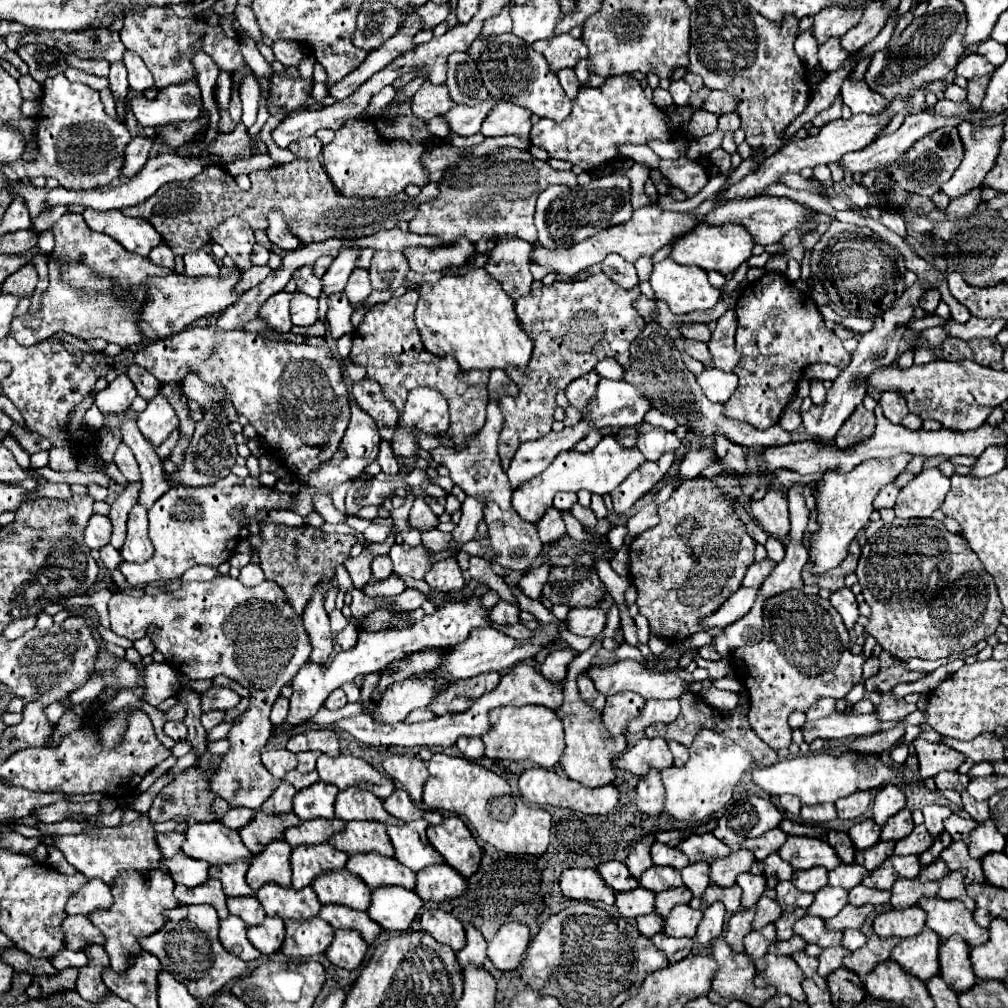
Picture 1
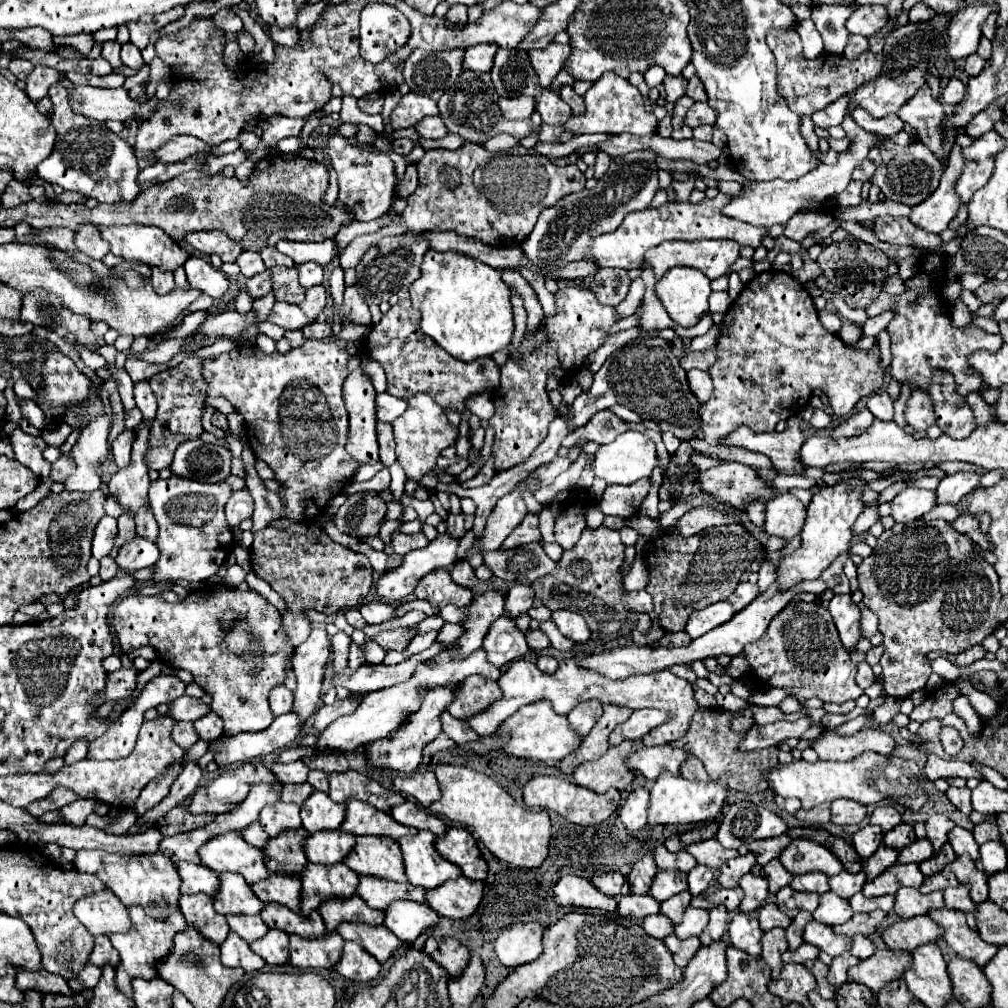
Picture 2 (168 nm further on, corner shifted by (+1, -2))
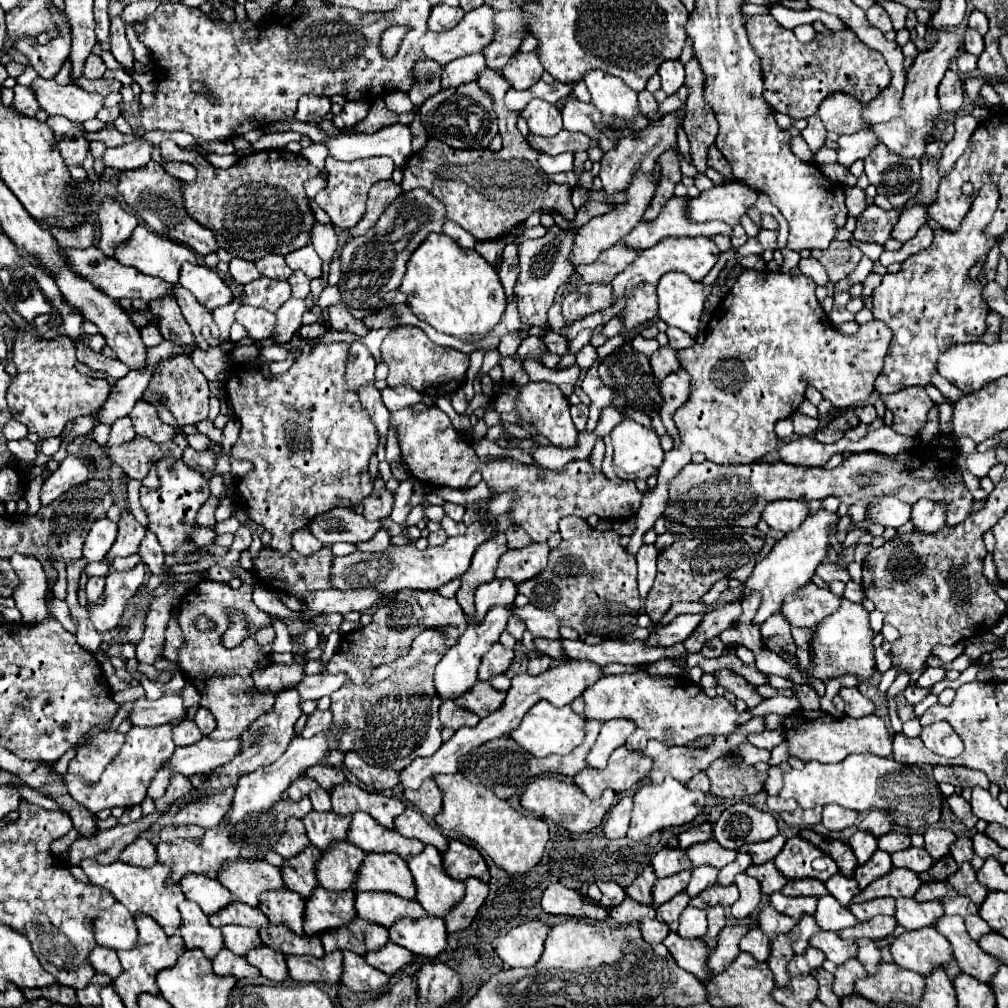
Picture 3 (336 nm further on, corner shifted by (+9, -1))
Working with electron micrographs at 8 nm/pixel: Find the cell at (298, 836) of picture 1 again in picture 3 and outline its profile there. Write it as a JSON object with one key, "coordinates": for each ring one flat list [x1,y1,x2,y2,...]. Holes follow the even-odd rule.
{"coordinates":[[348,841,334,843,328,851,322,853,316,875,324,889,330,891,356,891,358,869,364,863,366,853,362,849,350,845]]}

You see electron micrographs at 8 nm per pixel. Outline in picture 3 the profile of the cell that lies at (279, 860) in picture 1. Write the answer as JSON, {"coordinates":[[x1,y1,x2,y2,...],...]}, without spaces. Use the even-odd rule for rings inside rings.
{"coordinates":[[280,889,274,893,262,895,260,911,268,917,268,921,272,925,286,925,296,935,304,935,304,929,302,929,304,909,306,909,306,903,302,901,302,897,298,897,298,893,290,889]]}

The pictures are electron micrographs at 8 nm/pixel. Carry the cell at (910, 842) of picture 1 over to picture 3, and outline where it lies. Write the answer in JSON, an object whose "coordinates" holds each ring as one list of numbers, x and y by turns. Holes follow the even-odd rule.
{"coordinates":[[910,847,898,853,892,853,892,863,894,867,906,867,914,873,922,873,928,871,934,863,934,859,926,853,926,849,918,849,918,847]]}

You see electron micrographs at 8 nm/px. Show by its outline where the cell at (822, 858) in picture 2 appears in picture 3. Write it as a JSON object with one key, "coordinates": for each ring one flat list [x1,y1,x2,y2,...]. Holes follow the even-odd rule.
{"coordinates":[[800,837,786,841,784,849,774,859,774,865,788,879,812,877,818,881,828,881,838,873,838,865,828,855]]}

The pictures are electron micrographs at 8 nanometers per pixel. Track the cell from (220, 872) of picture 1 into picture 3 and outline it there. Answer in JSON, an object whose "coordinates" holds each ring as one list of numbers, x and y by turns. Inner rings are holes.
{"coordinates":[[236,901,236,905,232,905,230,909,222,909,222,913,214,913,214,917,210,917,210,925,214,927,244,925,244,927,262,929,268,927,268,919,260,909,250,909,248,905]]}

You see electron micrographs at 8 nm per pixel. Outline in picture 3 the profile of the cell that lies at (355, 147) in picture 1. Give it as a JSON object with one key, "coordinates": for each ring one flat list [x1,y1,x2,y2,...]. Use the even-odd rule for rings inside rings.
{"coordinates":[[332,157,326,159,326,169,330,173,326,187,314,197,314,201,328,213,334,227,340,229,352,229,366,211,366,197,370,187,376,181,390,179,394,171,394,161,390,157,368,157,368,159,356,159,356,161,334,161]]}

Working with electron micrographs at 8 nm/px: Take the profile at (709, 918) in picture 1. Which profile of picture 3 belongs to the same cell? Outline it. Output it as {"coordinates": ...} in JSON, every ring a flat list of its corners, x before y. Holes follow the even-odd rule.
{"coordinates":[[710,907,706,909,708,911,708,933,706,937,702,937,708,945,708,949,712,951,716,947,716,937,720,933,720,929,726,925,726,915,724,915,724,907]]}

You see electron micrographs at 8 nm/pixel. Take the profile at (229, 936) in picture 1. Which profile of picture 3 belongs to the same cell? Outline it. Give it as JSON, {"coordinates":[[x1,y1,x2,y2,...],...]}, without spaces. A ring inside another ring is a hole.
{"coordinates":[[222,949,214,961,214,973,216,975,234,975,236,979,246,979,246,977,258,977,258,969,254,969,244,957,238,957,230,953,228,949]]}

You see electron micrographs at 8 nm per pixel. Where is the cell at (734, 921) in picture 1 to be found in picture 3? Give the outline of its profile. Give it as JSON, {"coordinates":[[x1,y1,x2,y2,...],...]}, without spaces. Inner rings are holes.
{"coordinates":[[752,927,750,933,740,941,740,949,756,957,756,961,768,961,770,957,770,937,762,933,760,927]]}

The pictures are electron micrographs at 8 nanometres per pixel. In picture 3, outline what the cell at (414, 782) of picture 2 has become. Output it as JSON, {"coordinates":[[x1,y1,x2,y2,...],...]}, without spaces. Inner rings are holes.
{"coordinates":[[426,781,426,785,422,785,422,789,418,789,418,791,404,789,404,797,410,803,414,803,414,807,422,815,436,817,442,811,442,793,434,781]]}

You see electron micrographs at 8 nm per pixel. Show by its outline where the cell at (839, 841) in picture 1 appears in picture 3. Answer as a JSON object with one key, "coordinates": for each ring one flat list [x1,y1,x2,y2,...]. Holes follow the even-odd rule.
{"coordinates":[[830,841,824,851,838,863,840,873,844,877,852,877,854,875,854,869,858,867,858,861,856,861,854,851,850,849,850,845,846,845,842,841]]}

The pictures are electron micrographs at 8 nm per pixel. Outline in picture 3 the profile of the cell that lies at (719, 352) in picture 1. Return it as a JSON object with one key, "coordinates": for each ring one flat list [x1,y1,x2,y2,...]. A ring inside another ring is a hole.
{"coordinates":[[660,347,656,353,652,353,650,357,650,365,652,365,652,373,656,381,662,381,666,375,670,375,674,369,678,369,678,361,676,361,676,351,672,347]]}

